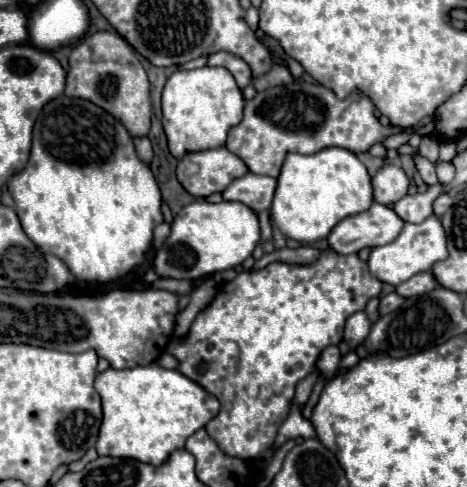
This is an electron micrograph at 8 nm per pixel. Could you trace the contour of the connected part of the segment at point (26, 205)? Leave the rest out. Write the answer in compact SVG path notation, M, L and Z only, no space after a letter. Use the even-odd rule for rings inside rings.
M60 95L52 101L48 101L44 105L44 109L40 111L36 123L34 123L34 137L32 137L32 151L30 151L30 159L24 165L24 169L16 171L10 179L8 179L8 191L14 197L14 209L16 215L20 217L22 229L24 233L28 233L28 237L44 251L44 253L52 253L56 257L60 257L68 269L72 271L72 275L80 281L88 281L88 283L108 283L124 273L128 273L130 269L134 269L136 265L140 265L144 261L144 253L148 251L150 243L152 243L152 229L154 225L162 223L162 211L160 211L160 189L156 185L156 179L150 171L150 167L136 155L134 143L130 133L126 131L126 127L108 111L104 111L102 107L86 101L86 99L76 99L76 97L68 97L68 95Z

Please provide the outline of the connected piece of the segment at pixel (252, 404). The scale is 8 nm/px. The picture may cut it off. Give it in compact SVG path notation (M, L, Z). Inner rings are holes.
M330 249L312 265L290 265L274 261L258 271L242 271L236 279L220 287L212 303L202 309L190 331L182 339L172 339L166 347L178 361L178 371L206 389L220 401L218 415L206 425L208 435L232 457L256 459L272 447L276 433L290 413L294 387L300 379L314 371L314 363L322 349L338 345L346 317L362 311L370 297L378 297L382 283L370 273L358 255L336 255Z

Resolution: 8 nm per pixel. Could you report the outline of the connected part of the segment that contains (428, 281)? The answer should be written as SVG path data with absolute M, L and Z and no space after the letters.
M424 271L424 273L418 273L418 275L410 277L408 281L400 283L400 285L396 287L396 293L402 295L402 297L414 297L414 295L424 295L424 293L432 291L436 285L438 285L438 283L436 283L436 279L432 277L432 273L430 273L430 271L428 271L428 273Z

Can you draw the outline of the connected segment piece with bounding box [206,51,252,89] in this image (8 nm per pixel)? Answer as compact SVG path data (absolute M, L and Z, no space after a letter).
M226 51L214 53L214 55L208 57L208 63L206 63L206 65L208 65L208 67L226 67L226 69L234 75L234 79L236 79L236 83L238 83L240 89L244 89L246 85L252 83L250 67L248 67L240 57L232 55L232 53L226 53Z

